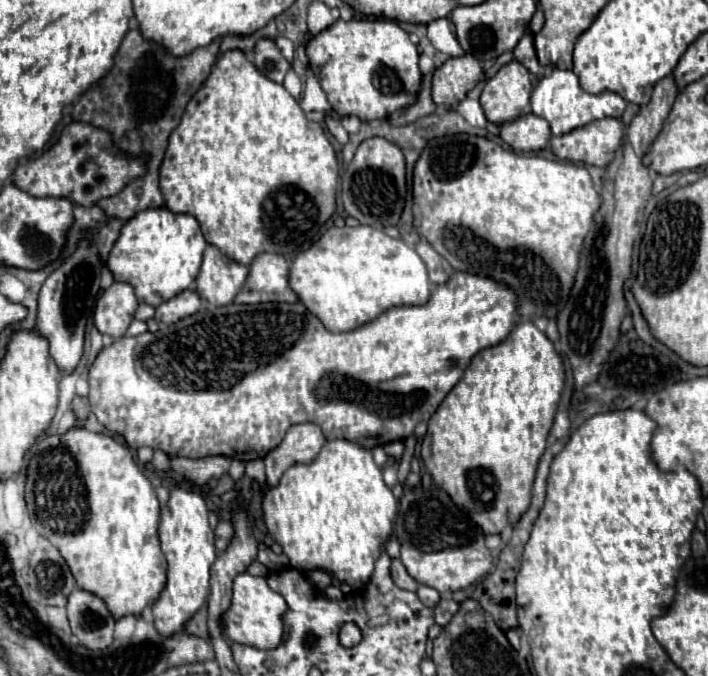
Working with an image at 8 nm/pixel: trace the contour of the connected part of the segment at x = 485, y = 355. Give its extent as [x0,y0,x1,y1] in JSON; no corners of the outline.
[421,322,563,534]

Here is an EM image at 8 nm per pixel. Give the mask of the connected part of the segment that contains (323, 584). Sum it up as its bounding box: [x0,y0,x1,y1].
[309,570,331,590]

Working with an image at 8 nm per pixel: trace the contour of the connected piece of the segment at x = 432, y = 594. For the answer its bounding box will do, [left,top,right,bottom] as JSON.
[417,586,441,608]

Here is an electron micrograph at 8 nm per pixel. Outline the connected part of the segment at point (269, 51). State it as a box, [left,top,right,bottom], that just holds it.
[255,40,291,84]

